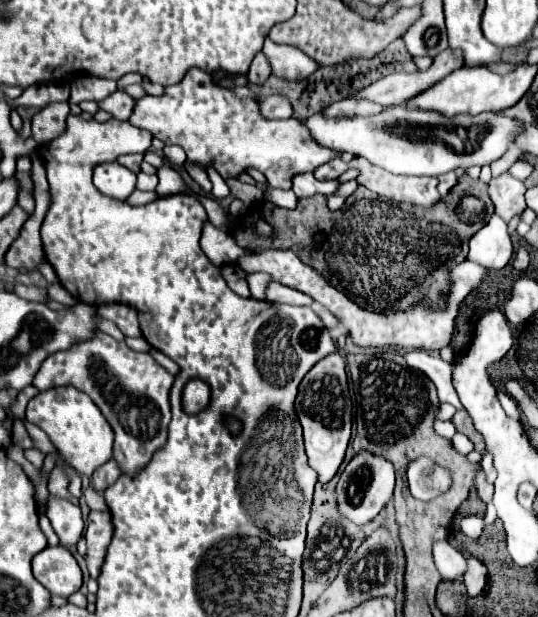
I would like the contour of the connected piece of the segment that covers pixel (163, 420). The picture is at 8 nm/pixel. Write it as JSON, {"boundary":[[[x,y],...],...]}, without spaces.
{"boundary":[[[95,333],[93,339],[81,341],[67,351],[57,351],[47,357],[33,379],[39,391],[71,385],[87,393],[101,409],[103,417],[115,431],[115,461],[123,473],[137,473],[151,455],[167,441],[171,421],[169,393],[175,377],[167,373],[149,353],[137,353],[105,333]]]}

